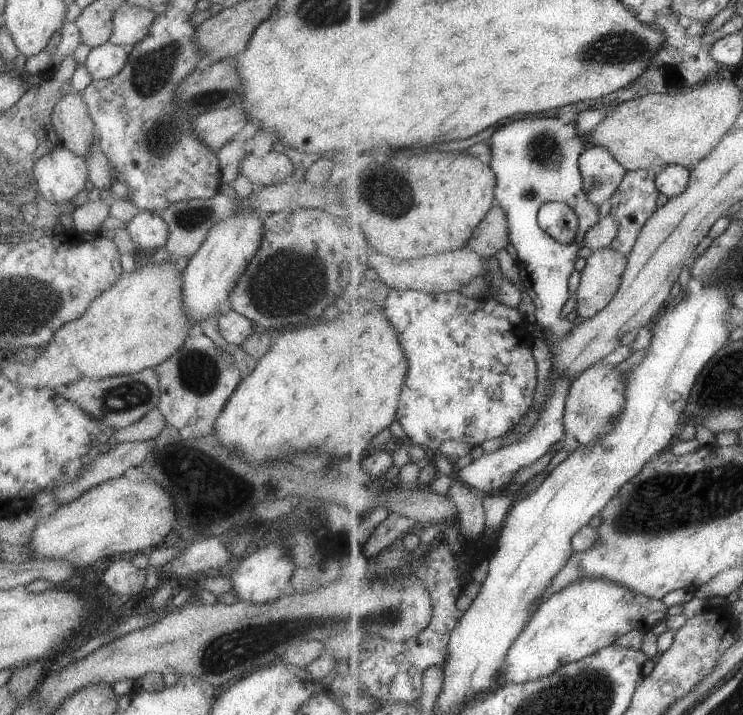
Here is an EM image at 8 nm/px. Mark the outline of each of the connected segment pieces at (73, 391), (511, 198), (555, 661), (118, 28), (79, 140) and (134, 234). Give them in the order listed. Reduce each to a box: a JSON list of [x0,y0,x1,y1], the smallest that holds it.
[[52,369,159,431],[490,116,602,348],[502,578,667,684],[109,6,155,45],[50,91,96,156],[125,211,168,250]]

